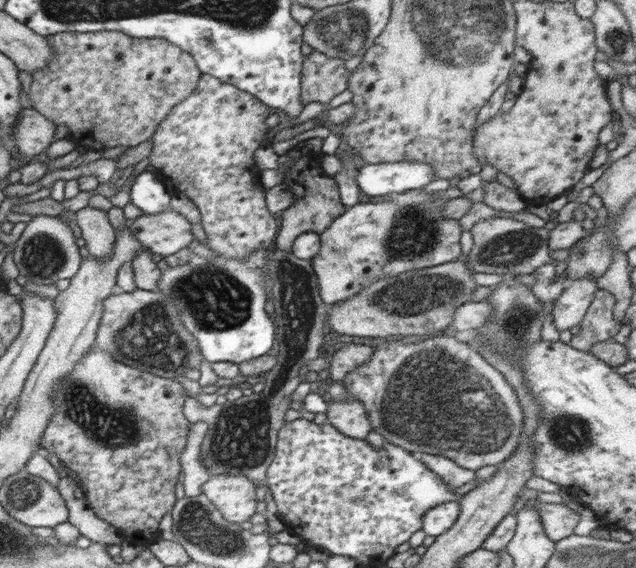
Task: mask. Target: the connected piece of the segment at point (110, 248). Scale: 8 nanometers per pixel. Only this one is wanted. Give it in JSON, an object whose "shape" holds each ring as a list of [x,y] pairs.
{"shape":[[[89,206],[80,209],[77,225],[81,228],[89,253],[95,259],[107,262],[113,257],[116,230],[111,226],[106,212]]]}

